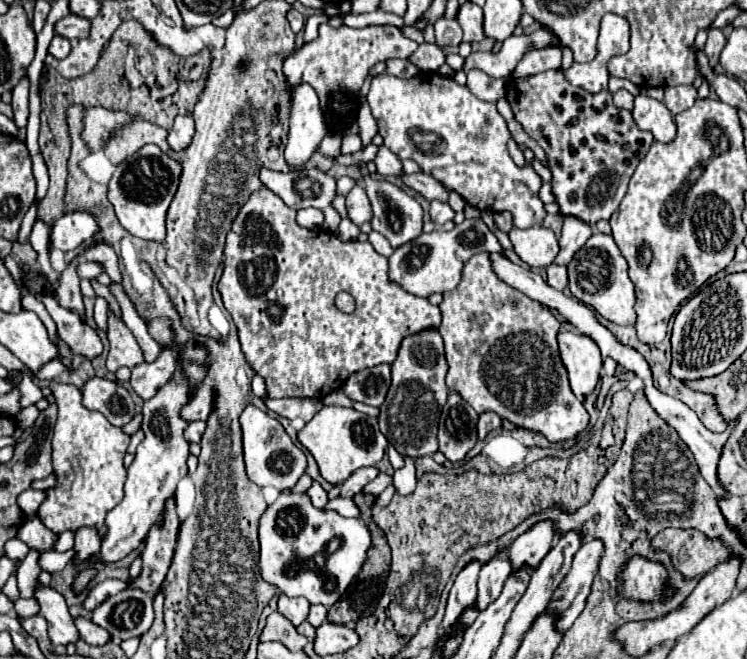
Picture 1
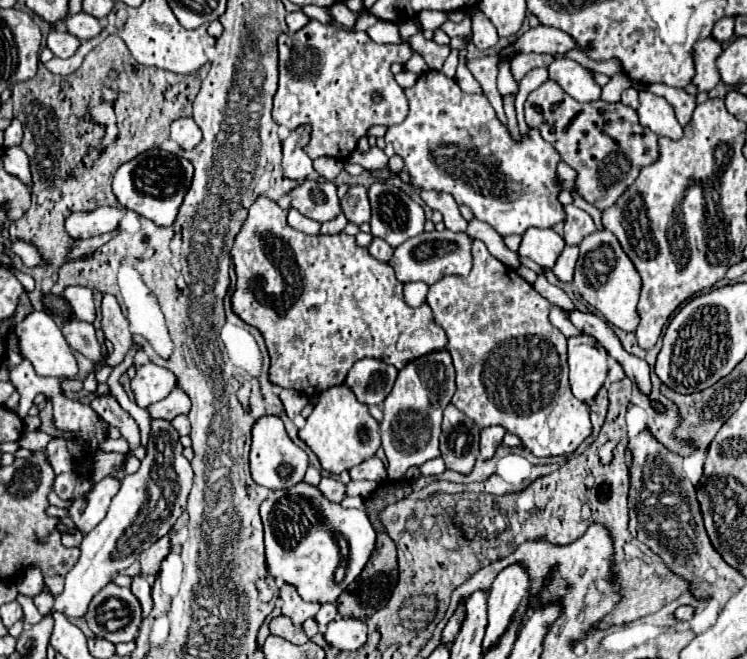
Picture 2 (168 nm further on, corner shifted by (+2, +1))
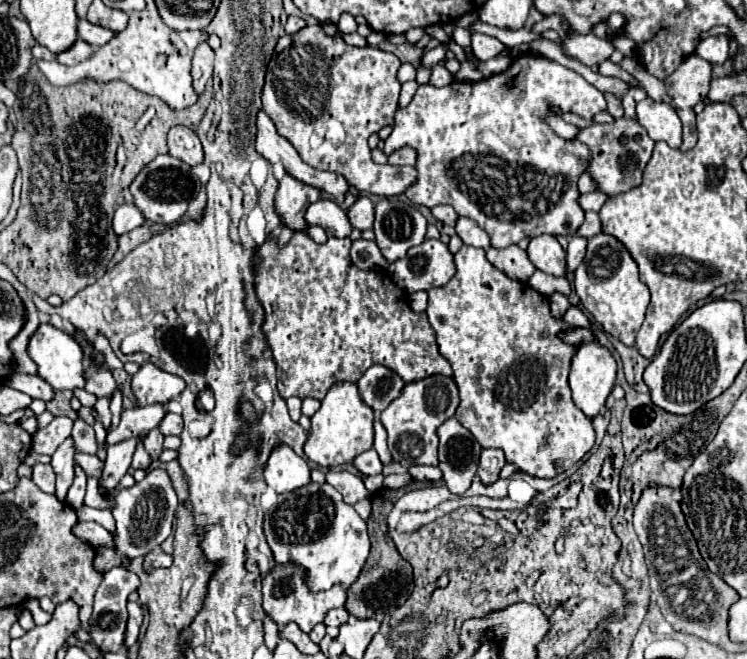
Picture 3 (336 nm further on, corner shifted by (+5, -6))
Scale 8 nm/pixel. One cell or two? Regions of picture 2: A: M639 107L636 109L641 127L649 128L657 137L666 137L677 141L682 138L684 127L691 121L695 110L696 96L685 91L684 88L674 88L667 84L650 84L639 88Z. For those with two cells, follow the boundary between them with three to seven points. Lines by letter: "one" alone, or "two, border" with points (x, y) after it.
A: two, border (645, 87), (648, 91), (659, 95), (668, 103), (676, 120), (683, 127)

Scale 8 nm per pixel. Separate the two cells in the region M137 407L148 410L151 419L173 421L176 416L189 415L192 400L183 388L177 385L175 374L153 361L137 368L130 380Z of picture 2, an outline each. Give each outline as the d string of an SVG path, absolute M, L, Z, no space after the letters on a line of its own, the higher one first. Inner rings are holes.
M153 361L137 368L135 377L130 380L137 407L148 410L149 406L166 398L177 386L175 374Z
M175 386L163 400L159 400L156 404L149 406L151 419L161 418L173 421L176 416L189 415L192 407L192 400L183 388Z

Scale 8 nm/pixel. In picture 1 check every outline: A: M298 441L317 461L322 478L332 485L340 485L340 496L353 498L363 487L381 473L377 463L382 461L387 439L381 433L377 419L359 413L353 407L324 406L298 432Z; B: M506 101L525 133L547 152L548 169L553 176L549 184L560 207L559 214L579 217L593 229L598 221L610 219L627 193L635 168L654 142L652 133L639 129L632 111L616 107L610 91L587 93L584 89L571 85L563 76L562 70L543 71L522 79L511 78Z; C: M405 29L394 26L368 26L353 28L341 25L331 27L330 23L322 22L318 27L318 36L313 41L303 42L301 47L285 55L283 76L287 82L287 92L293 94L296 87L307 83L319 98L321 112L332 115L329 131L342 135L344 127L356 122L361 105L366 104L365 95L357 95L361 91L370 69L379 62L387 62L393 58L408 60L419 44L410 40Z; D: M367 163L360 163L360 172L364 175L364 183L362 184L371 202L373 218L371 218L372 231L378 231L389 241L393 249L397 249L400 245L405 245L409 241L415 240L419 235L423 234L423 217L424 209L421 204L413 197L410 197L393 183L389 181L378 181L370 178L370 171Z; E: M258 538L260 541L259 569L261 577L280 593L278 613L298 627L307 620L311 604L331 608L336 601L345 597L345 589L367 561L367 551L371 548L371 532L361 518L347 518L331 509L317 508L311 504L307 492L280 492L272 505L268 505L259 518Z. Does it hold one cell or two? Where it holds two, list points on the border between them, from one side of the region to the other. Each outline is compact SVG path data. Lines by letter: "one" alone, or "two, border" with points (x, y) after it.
A: two, border (376, 466), (369, 465), (357, 468), (339, 484)
B: one
C: one
D: one
E: two, border (280, 593), (289, 596), (304, 596), (311, 603)

